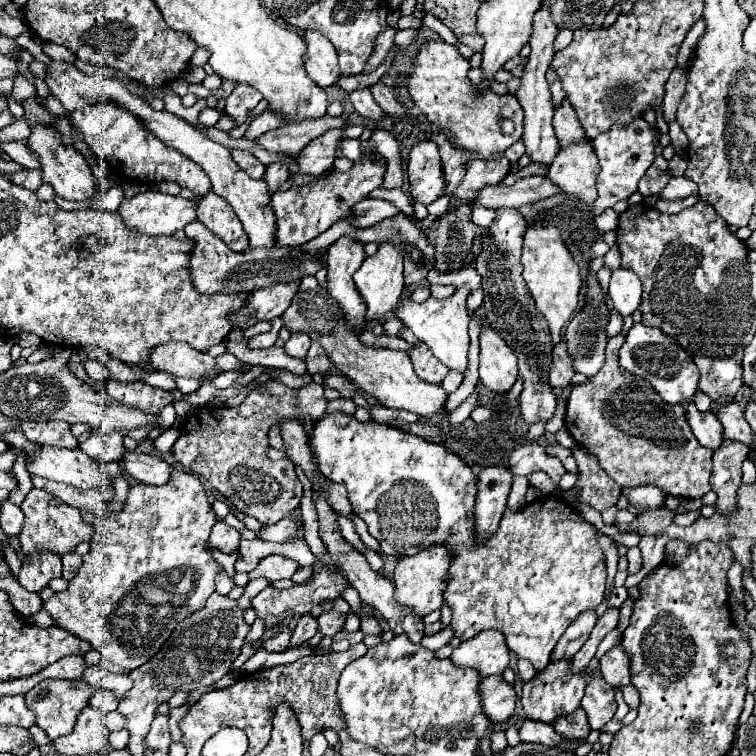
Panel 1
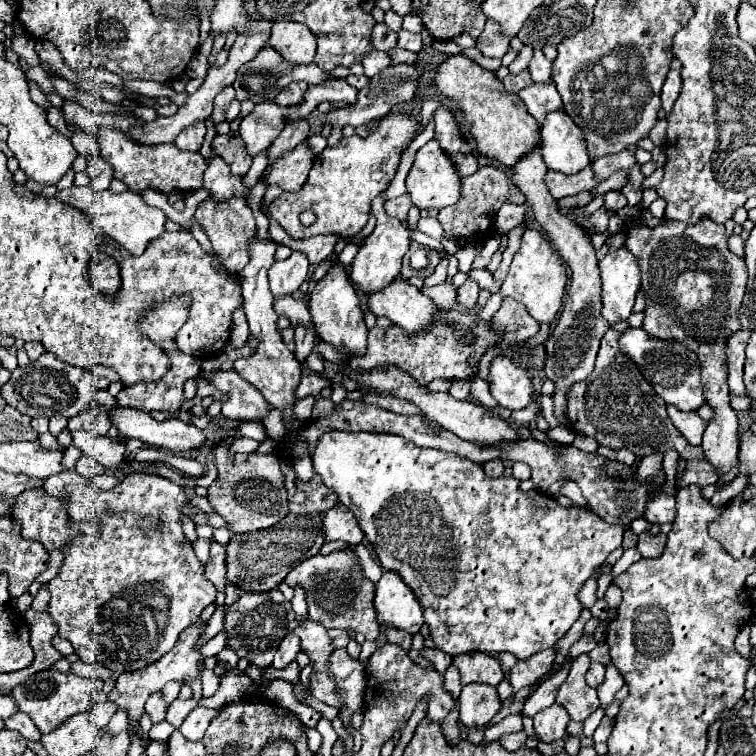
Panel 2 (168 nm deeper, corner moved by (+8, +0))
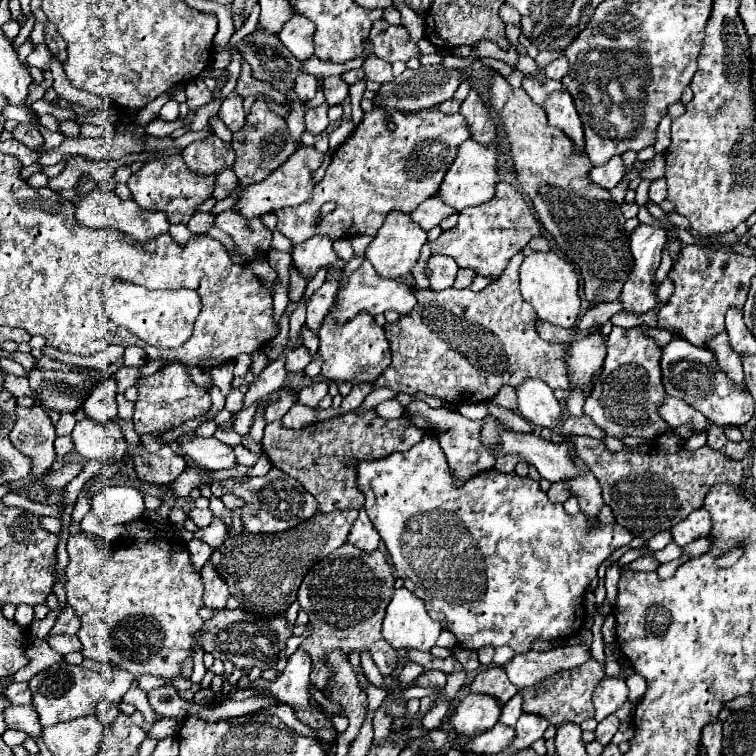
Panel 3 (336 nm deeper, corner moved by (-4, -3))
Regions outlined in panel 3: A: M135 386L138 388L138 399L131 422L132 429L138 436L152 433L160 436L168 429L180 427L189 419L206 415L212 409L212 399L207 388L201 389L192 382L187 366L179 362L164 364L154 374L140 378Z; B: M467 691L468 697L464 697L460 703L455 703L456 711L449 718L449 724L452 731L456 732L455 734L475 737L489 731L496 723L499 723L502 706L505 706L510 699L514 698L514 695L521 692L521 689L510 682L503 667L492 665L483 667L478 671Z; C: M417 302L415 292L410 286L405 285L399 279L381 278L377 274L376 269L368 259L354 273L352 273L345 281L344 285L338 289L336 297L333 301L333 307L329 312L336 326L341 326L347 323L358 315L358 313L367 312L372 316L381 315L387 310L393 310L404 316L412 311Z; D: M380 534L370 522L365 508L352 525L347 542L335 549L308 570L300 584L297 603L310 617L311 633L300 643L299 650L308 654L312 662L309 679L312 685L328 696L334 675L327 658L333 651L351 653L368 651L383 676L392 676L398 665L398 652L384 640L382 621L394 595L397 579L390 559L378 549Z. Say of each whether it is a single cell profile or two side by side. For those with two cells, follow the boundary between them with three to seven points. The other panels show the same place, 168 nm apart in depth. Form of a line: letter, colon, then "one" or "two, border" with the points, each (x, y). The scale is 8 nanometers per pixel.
A: one
B: two, border (468, 692), (489, 694), (503, 705)
C: one
D: two, border (347, 542), (358, 546), (364, 551), (377, 549)

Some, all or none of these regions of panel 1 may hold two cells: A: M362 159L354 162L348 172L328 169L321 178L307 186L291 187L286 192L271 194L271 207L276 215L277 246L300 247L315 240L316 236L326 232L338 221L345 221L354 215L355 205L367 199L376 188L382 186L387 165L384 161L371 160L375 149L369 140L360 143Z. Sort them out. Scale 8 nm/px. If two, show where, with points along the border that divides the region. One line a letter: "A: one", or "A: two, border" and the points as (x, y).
A: one

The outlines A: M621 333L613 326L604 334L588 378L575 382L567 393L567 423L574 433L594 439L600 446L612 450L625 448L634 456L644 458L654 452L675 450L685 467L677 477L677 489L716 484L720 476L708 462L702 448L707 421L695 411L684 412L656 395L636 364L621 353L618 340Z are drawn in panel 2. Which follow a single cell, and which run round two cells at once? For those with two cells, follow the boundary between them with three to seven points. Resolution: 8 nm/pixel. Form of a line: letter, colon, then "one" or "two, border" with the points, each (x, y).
A: two, border (667, 405), (666, 413), (668, 418), (681, 435), (692, 445), (700, 446)

